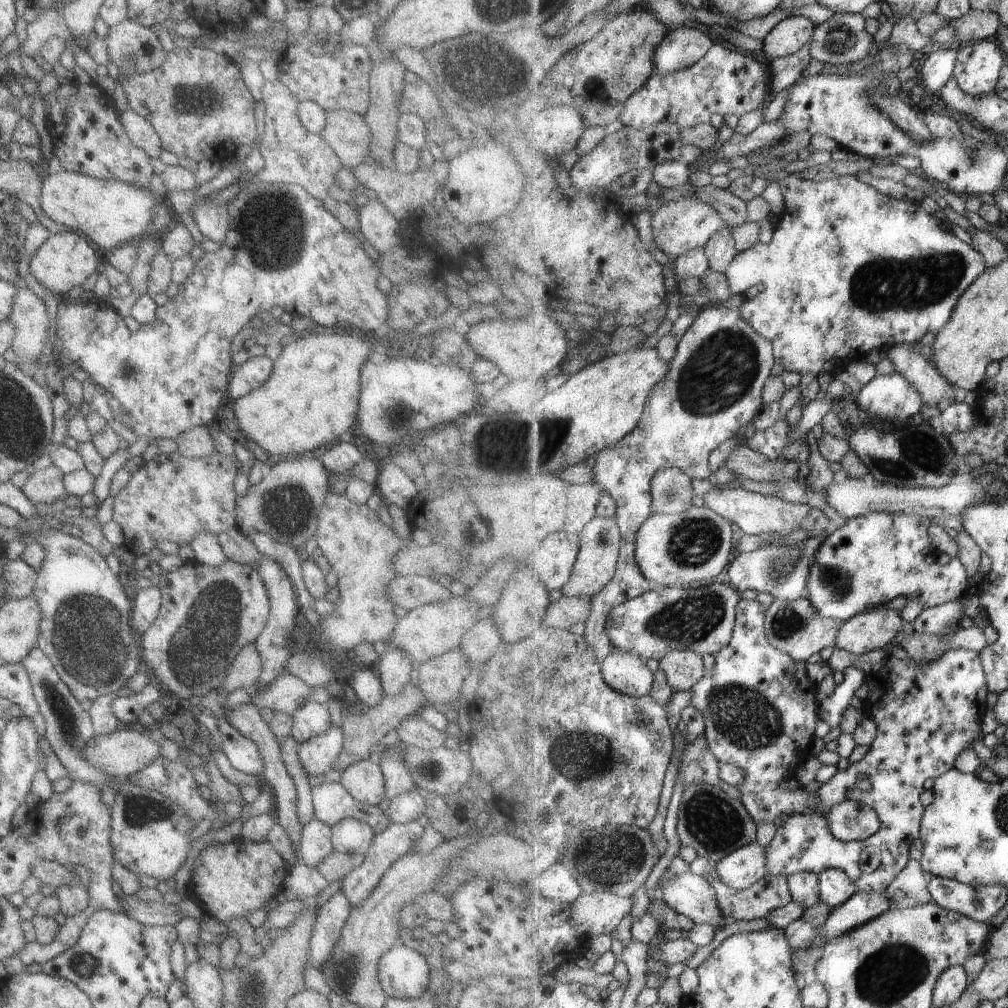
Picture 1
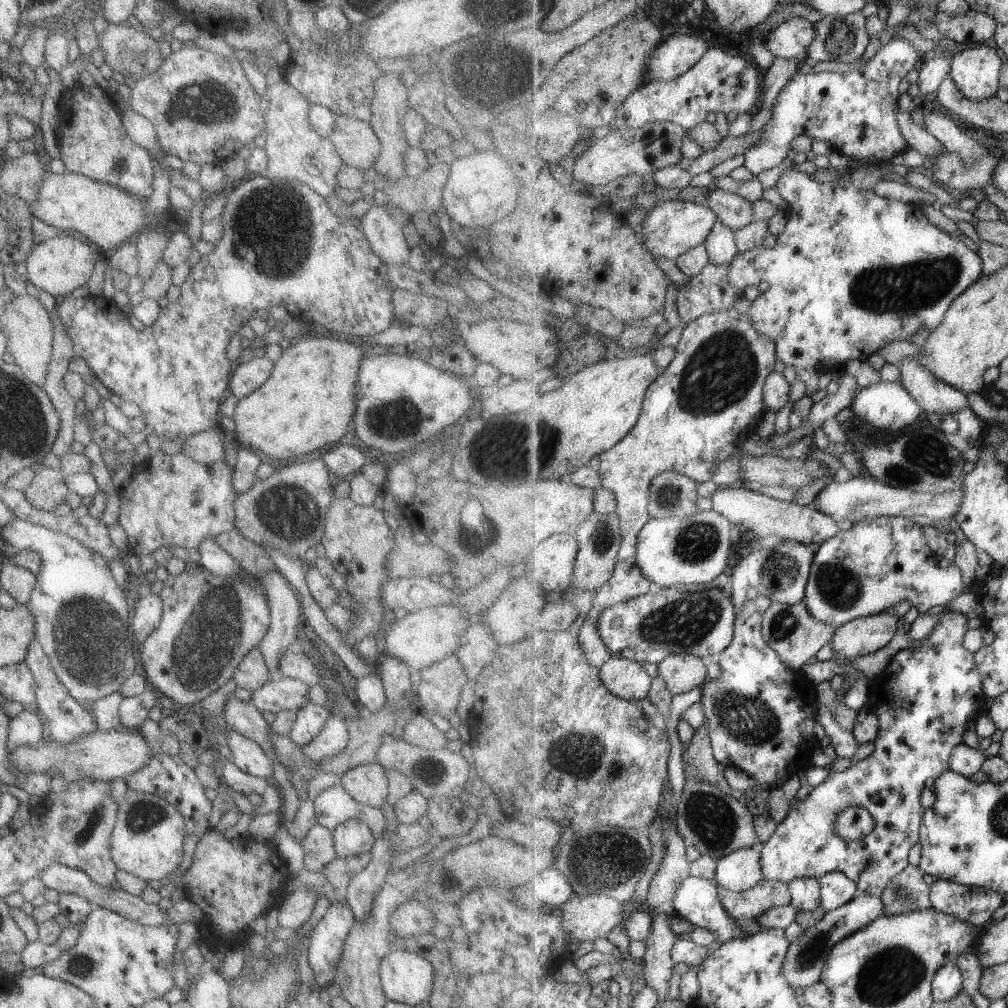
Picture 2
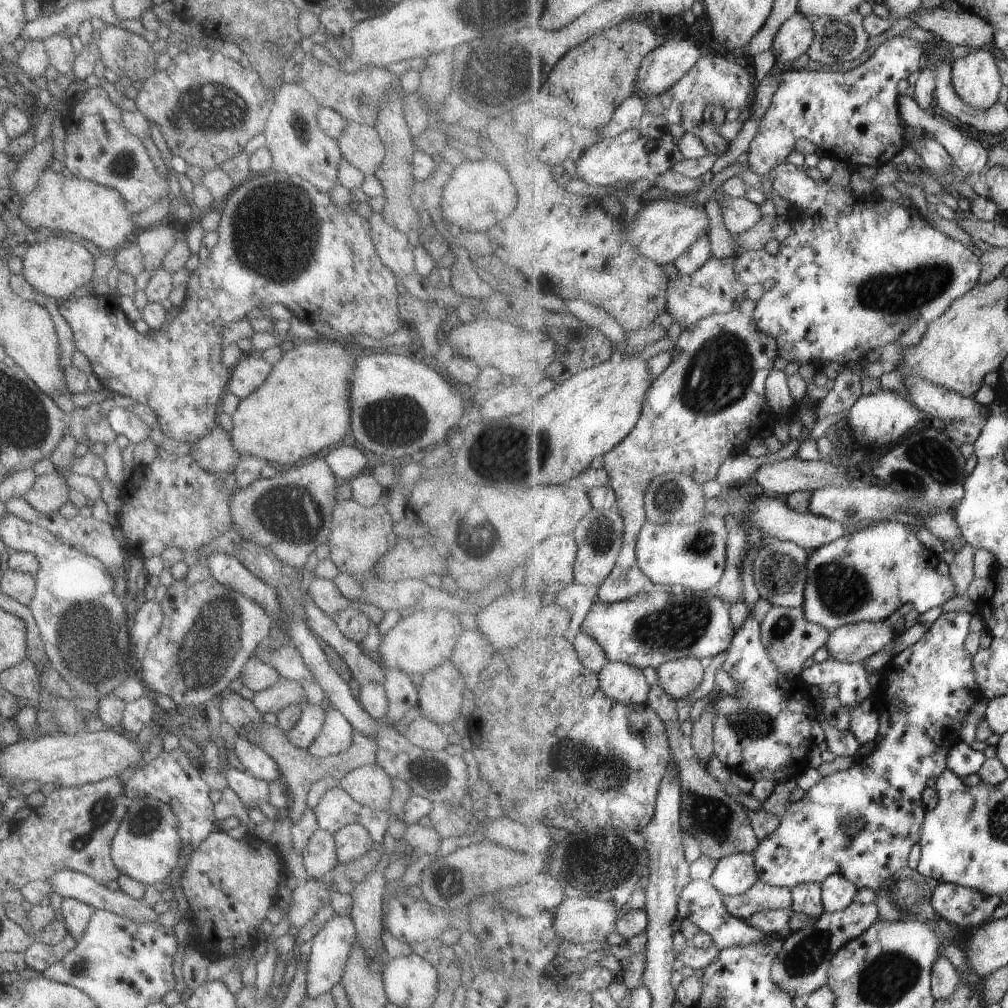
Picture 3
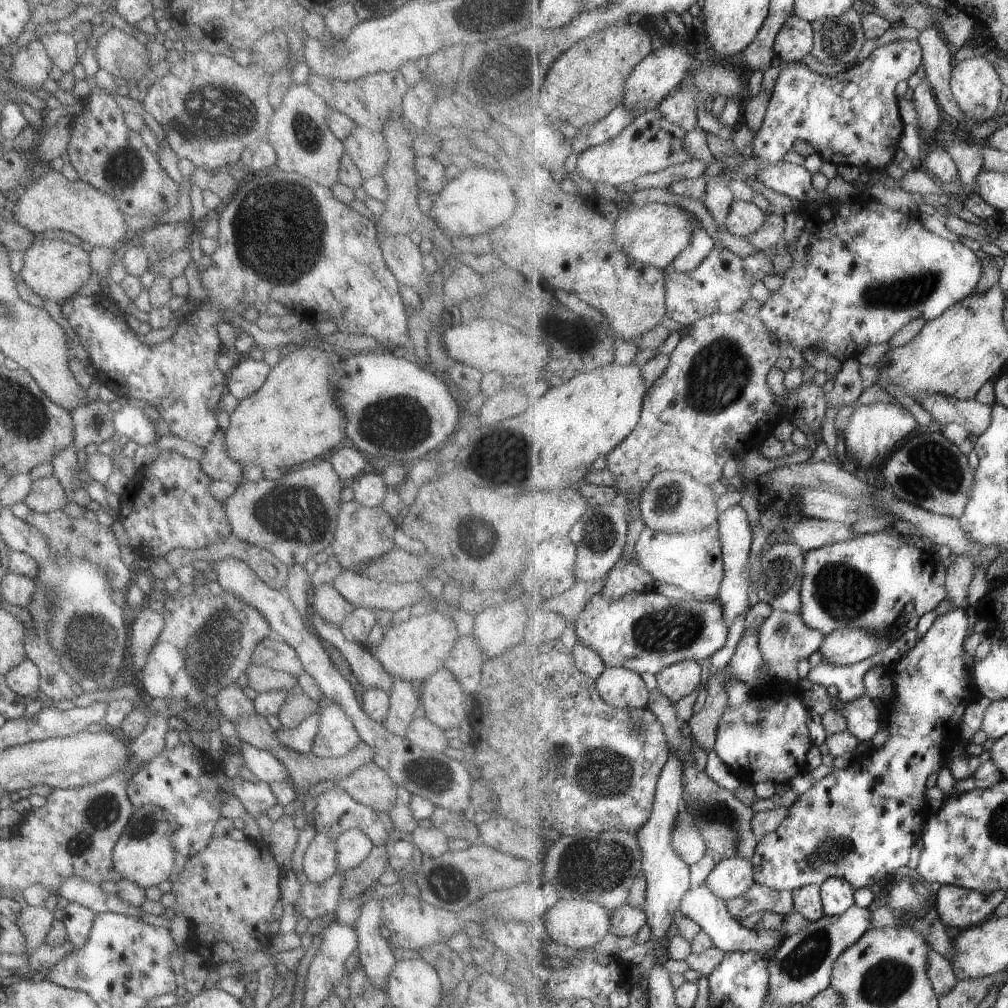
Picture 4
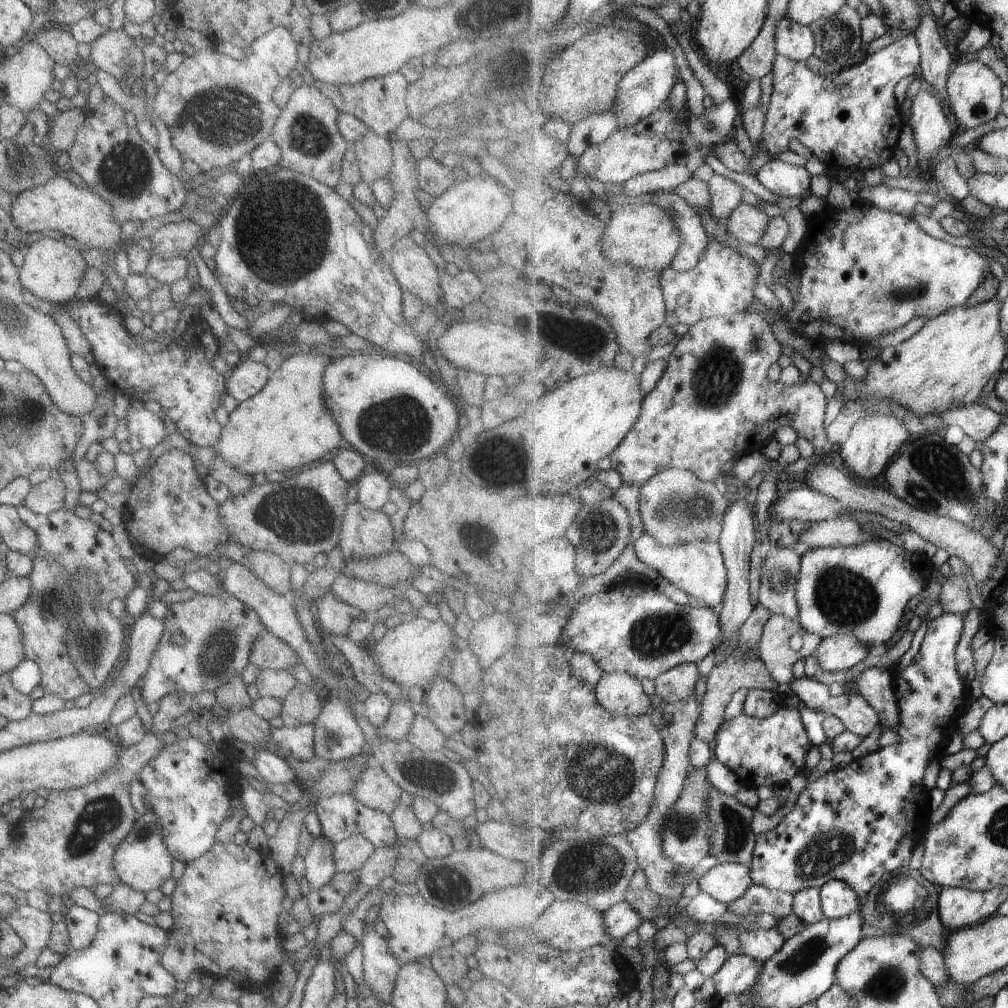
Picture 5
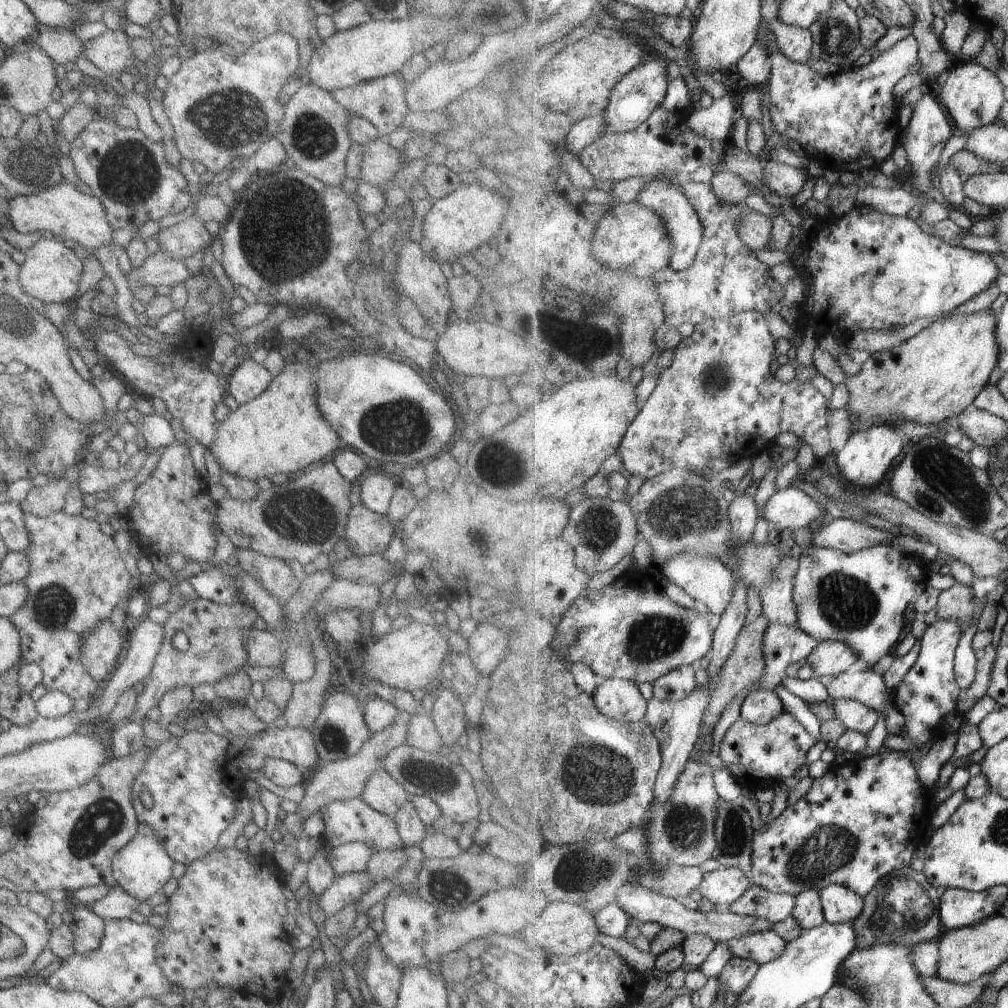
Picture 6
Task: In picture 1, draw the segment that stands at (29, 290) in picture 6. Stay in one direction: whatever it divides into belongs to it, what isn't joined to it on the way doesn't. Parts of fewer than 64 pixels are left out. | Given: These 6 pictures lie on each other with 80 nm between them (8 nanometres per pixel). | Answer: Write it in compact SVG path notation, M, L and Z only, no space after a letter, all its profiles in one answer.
M65 229L63 232L50 234L32 253L29 260L29 272L48 292L59 298L66 297L66 292L73 286L80 285L93 271L99 269L102 254L79 232Z

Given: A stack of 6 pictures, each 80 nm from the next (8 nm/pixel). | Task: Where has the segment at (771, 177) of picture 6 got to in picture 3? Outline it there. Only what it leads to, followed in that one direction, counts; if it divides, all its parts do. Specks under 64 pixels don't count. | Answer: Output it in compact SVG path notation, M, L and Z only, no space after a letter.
M783 163L777 166L770 173L773 178L774 192L787 200L789 206L797 211L797 220L791 223L791 229L786 239L780 243L780 250L777 254L770 254L766 250L744 251L735 257L735 272L739 282L745 286L761 284L765 280L775 281L775 286L768 292L764 292L762 298L755 303L752 314L754 321L765 334L777 339L779 346L779 355L788 362L799 362L802 364L814 363L822 366L824 362L837 362L841 365L847 365L849 362L860 362L877 348L887 344L899 341L903 334L910 330L911 326L919 320L925 320L928 324L935 322L943 317L943 314L950 309L960 297L965 296L969 290L973 290L978 283L982 274L982 264L980 263L979 253L969 246L963 246L961 242L955 242L943 232L940 232L935 226L931 226L928 220L921 215L918 208L905 208L897 201L887 201L875 192L868 195L856 195L853 190L845 190L841 186L833 186L831 182L815 182L805 168L793 166L793 164Z

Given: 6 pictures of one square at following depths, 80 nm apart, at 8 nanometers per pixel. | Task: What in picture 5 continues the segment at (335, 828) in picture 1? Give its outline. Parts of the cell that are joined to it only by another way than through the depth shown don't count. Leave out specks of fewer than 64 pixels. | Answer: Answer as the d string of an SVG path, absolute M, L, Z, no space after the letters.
M349 835L332 845L334 869L337 873L355 873L373 849L374 846L361 835Z

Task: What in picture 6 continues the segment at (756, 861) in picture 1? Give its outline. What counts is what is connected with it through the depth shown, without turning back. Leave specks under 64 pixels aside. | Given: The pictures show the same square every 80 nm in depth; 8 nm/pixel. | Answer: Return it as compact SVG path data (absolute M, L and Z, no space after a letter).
M722 865L721 868L704 876L699 891L703 898L709 899L717 908L727 910L752 885L741 869Z

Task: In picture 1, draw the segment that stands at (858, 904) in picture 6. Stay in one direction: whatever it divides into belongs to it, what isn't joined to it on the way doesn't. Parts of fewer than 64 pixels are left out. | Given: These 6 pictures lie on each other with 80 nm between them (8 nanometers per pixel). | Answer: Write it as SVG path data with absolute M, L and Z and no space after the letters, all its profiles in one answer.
M827 869L819 878L820 901L832 909L845 904L858 891L855 881L844 870Z

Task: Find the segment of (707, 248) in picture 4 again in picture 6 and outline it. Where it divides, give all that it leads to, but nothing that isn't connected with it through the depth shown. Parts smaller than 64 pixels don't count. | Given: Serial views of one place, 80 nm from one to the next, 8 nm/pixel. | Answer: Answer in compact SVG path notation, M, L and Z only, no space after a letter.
M659 178L648 182L639 192L637 202L644 207L654 210L662 217L666 229L674 242L674 249L670 256L669 264L673 270L682 271L689 268L695 262L702 245L703 233L705 233L702 220L690 198L685 194L683 187L673 181L663 181Z

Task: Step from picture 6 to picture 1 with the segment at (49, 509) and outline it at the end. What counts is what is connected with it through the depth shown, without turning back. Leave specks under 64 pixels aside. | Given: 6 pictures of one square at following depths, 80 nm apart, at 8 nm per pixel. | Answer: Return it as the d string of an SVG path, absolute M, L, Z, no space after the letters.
M55 466L34 469L21 485L21 492L34 505L38 502L51 504L67 495L62 485L63 473Z

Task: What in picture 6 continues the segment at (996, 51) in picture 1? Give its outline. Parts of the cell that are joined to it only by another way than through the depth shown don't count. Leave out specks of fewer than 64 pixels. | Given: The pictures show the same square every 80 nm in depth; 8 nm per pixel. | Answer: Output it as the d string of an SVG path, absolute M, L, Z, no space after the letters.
M971 60L964 64L954 64L950 73L939 90L940 102L946 108L954 120L956 126L964 133L993 124L999 113L1002 112L1003 105L1006 104L1004 84L999 80L994 71L980 65L973 64Z

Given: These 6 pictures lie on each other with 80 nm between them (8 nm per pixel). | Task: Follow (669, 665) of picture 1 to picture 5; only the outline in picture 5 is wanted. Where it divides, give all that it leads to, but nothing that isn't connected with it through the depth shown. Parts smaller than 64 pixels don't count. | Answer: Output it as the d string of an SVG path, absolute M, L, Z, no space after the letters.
M685 663L656 678L656 694L665 702L689 700L699 680L698 663Z

